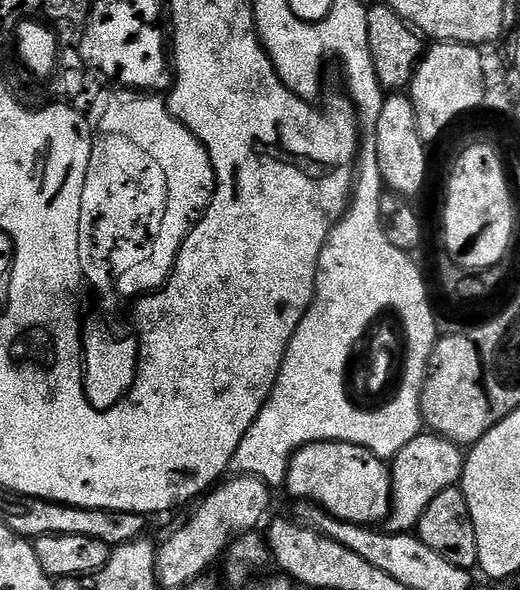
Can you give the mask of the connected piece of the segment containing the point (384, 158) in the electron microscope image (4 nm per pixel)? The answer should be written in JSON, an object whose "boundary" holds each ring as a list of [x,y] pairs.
{"boundary":[[[392,94],[385,99],[382,114],[374,129],[374,143],[384,183],[391,191],[405,197],[413,198],[424,188],[424,179],[428,176],[428,152],[426,142],[416,129],[416,115],[411,95]]]}

